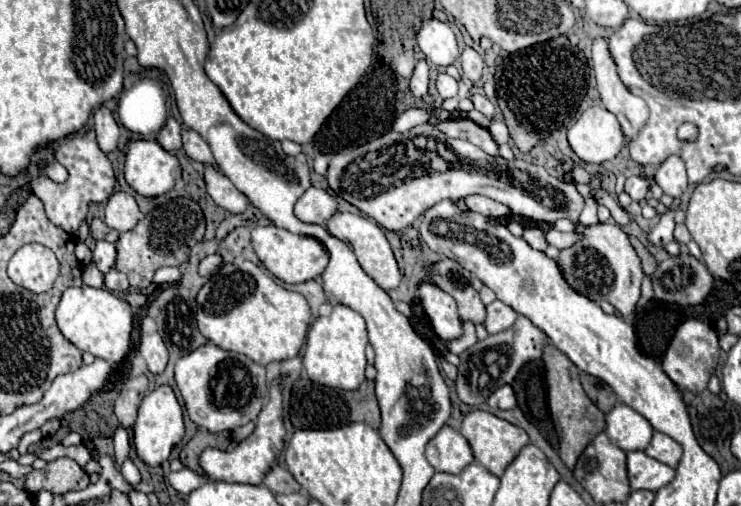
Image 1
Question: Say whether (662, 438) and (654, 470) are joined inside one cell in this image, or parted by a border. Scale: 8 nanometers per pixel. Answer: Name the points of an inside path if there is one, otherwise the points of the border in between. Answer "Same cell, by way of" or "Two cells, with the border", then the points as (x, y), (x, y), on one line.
Two cells, with the border (644, 450), (650, 457), (657, 459), (658, 461), (660, 461), (660, 463), (665, 463), (666, 465), (668, 465), (668, 467), (675, 468)

